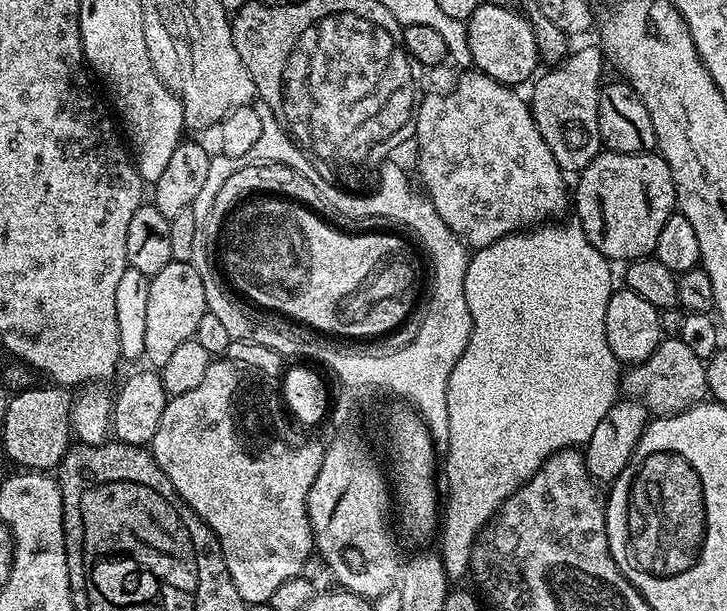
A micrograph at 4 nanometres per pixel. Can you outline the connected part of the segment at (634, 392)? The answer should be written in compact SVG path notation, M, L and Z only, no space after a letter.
M678 338L661 339L660 345L641 364L629 367L622 376L622 392L625 397L639 400L653 417L673 416L705 403L708 396L705 361L698 358Z

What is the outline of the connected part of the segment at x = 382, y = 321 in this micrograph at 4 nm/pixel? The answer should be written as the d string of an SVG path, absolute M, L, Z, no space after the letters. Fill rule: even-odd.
M260 194L255 198L248 198L237 203L223 224L224 229L220 232L218 264L225 277L227 277L226 275L232 276L233 285L231 284L231 287L233 289L236 287L246 299L253 300L258 307L269 308L272 312L281 312L282 315L289 316L290 319L297 320L300 324L305 324L308 330L315 330L317 333L327 334L333 338L379 338L399 328L408 319L409 312L417 303L416 260L412 257L411 250L396 236L387 236L384 232L360 232L357 236L351 236L348 232L339 232L339 227L320 219L315 212L310 211L303 204L297 204L295 200L275 194Z

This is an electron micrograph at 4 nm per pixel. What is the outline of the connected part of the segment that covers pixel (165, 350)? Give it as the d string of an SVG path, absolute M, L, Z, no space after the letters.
M172 259L158 274L149 279L150 299L146 306L146 338L144 339L143 359L149 365L155 360L164 364L170 354L182 346L182 342L193 339L198 330L198 321L202 314L208 312L206 306L206 289L202 286L202 278L198 270L194 270L191 262Z

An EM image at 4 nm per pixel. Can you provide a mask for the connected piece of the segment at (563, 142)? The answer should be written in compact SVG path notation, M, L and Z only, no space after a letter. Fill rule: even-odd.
M590 48L588 50L573 49L550 71L543 72L533 81L532 92L528 94L529 108L531 116L534 118L535 125L538 126L539 133L545 139L551 153L554 154L555 161L561 171L571 174L582 172L594 157L600 154L602 145L600 142L600 131L598 130L598 98L602 87L602 68L606 60L601 49Z

